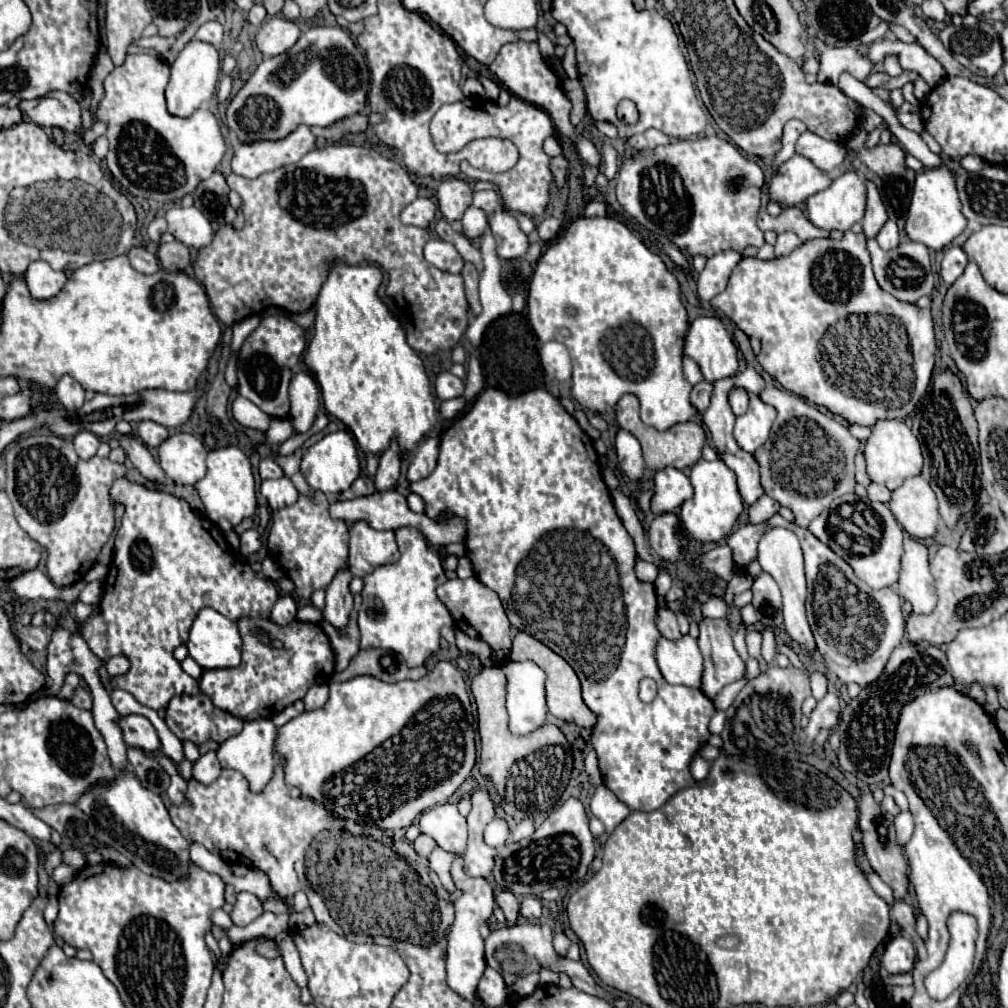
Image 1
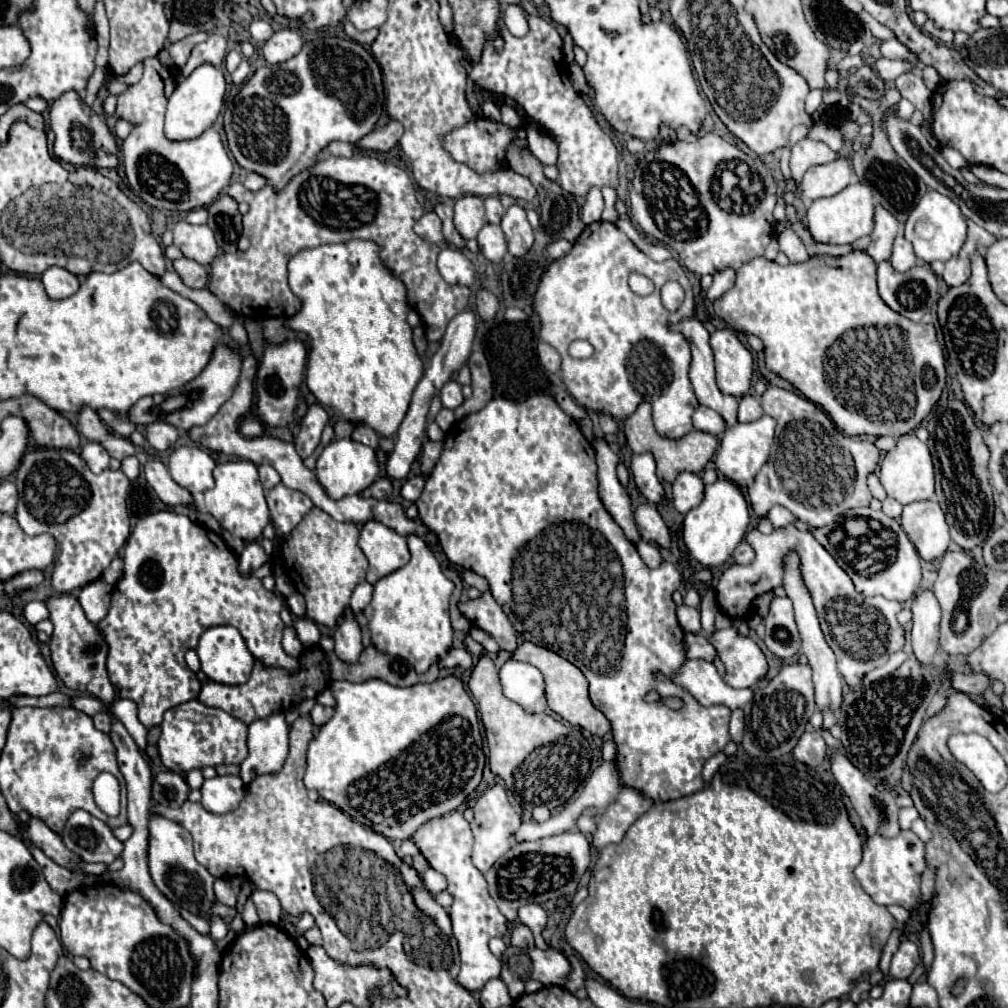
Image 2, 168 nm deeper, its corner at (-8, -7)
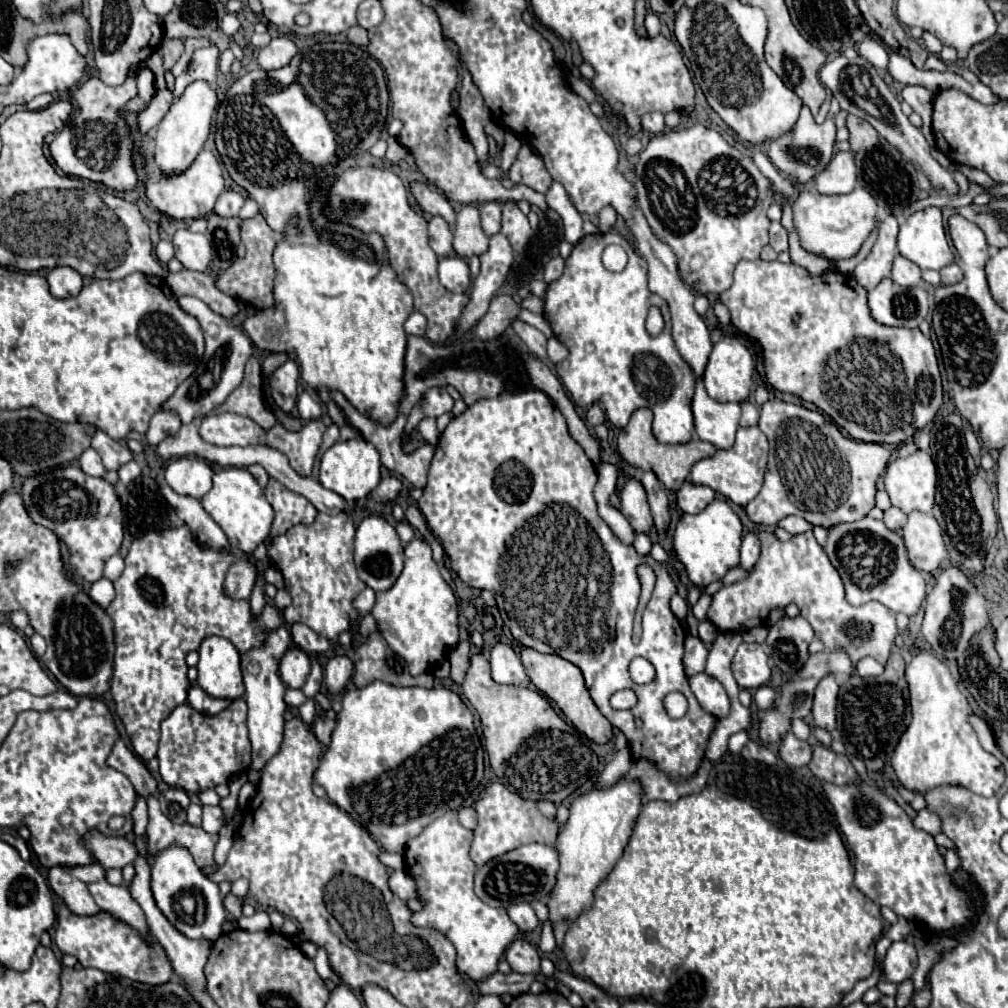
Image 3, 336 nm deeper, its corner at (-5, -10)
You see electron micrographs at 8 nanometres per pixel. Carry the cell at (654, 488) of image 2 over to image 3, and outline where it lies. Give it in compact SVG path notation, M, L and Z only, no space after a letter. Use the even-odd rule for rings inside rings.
M651 470L641 472L639 482L643 484L643 488L647 492L657 532L665 532L667 526L669 526L669 502L667 502L667 496L665 496L665 490L663 490L661 482L657 480L657 476Z

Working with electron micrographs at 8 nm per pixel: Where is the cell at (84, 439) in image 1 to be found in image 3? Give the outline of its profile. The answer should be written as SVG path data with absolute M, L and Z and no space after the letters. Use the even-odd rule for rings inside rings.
M87 448L87 450L81 454L79 466L81 466L81 470L83 470L85 474L89 474L89 476L105 476L105 472L107 472L107 470L103 468L103 464L101 464L99 454L97 454L93 448Z

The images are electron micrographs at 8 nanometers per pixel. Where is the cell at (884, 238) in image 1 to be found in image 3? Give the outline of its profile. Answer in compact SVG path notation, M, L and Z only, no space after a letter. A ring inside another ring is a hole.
M897 254L897 258L893 260L891 280L901 286L917 286L917 284L921 284L921 270L917 264L913 264L905 256Z

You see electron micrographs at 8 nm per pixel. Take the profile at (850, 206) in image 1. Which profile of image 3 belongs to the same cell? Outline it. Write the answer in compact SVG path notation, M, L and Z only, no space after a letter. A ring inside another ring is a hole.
M861 186L843 196L823 196L817 192L803 190L793 204L795 212L793 220L801 238L801 246L817 256L835 262L857 254L863 240L875 228L875 210L877 210L875 198Z

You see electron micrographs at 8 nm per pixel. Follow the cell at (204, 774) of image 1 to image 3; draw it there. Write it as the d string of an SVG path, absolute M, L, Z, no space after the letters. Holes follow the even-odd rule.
M203 806L203 830L215 834L221 830L221 826L225 824L225 816L223 816L223 808L221 806Z

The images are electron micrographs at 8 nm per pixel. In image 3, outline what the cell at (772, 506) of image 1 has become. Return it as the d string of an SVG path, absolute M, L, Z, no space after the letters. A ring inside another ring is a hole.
M797 516L783 518L777 526L779 528L785 528L789 534L801 534L801 532L807 532L807 530L813 528L809 522L805 522L805 518L797 518Z

